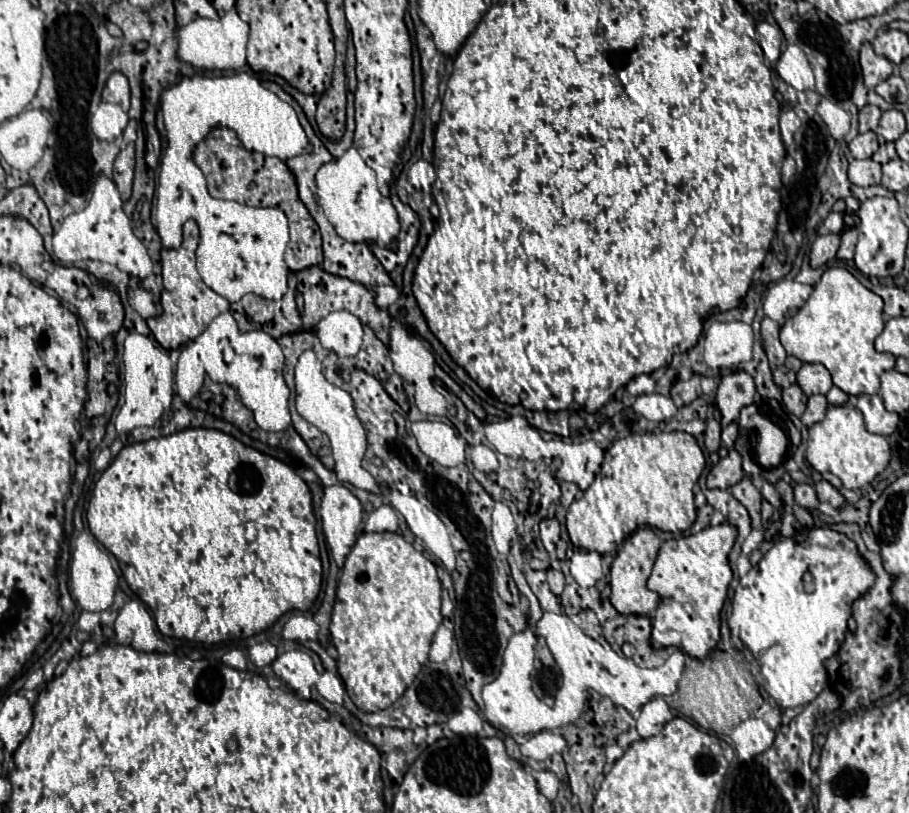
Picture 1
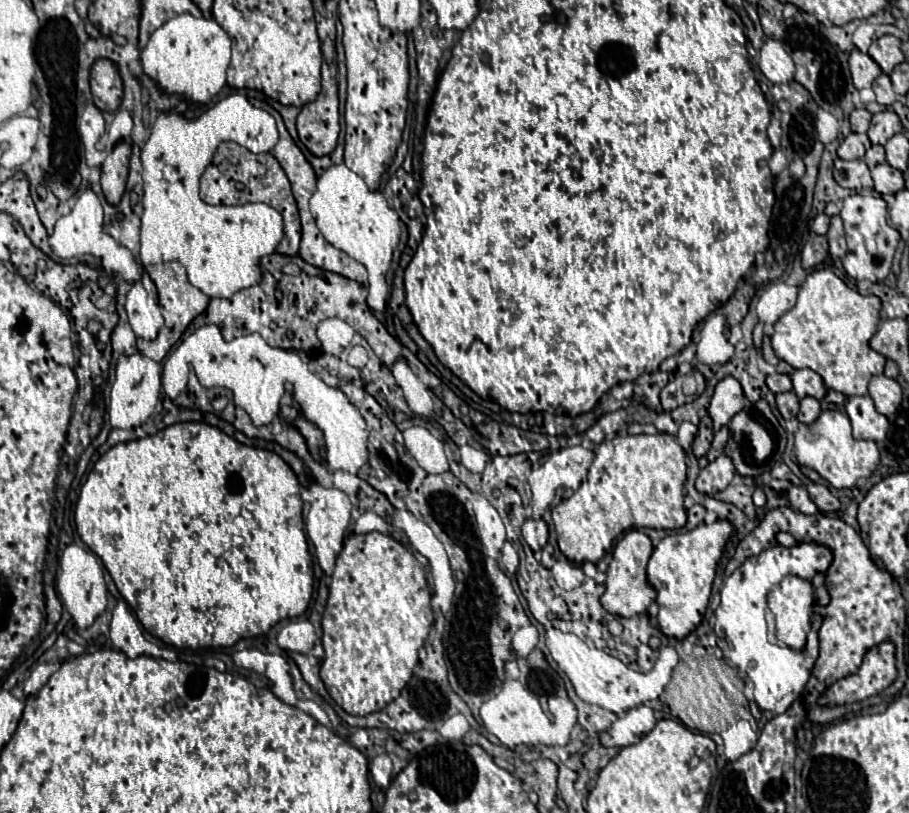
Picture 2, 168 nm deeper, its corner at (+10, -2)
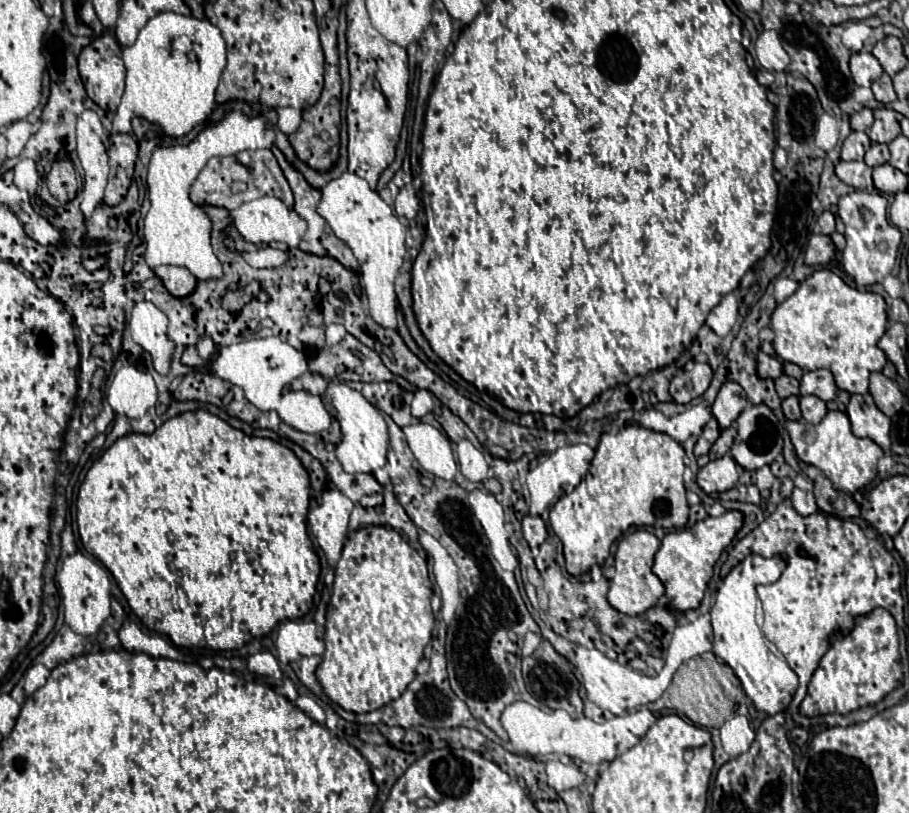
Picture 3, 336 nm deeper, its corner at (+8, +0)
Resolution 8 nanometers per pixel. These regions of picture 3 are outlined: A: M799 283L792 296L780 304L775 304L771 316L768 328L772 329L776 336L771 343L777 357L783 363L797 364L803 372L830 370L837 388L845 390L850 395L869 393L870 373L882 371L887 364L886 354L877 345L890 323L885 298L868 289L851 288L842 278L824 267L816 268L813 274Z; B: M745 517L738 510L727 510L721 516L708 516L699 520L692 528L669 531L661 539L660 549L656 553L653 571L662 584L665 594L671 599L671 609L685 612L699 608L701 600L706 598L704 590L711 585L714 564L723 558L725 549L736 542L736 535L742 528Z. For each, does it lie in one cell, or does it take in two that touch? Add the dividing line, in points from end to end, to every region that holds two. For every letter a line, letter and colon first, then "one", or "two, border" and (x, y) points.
A: one
B: one

